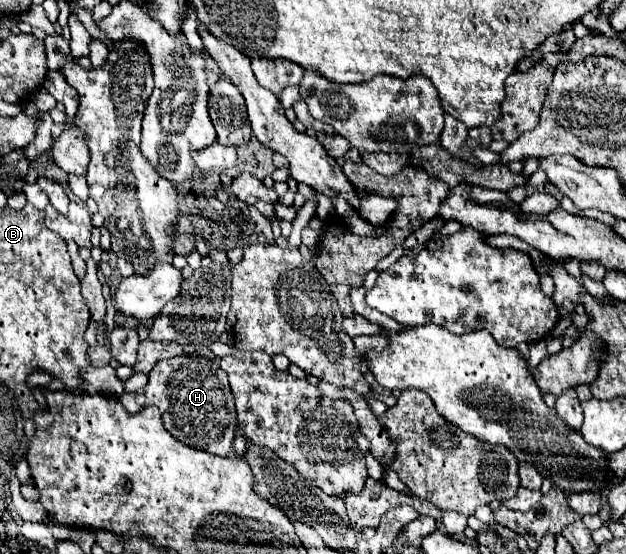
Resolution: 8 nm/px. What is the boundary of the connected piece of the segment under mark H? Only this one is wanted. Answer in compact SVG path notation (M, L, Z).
M197 353L157 361L143 389L143 407L147 405L159 407L165 429L181 443L207 451L211 455L231 453L237 431L237 413L227 373L219 367L217 361L211 361Z

